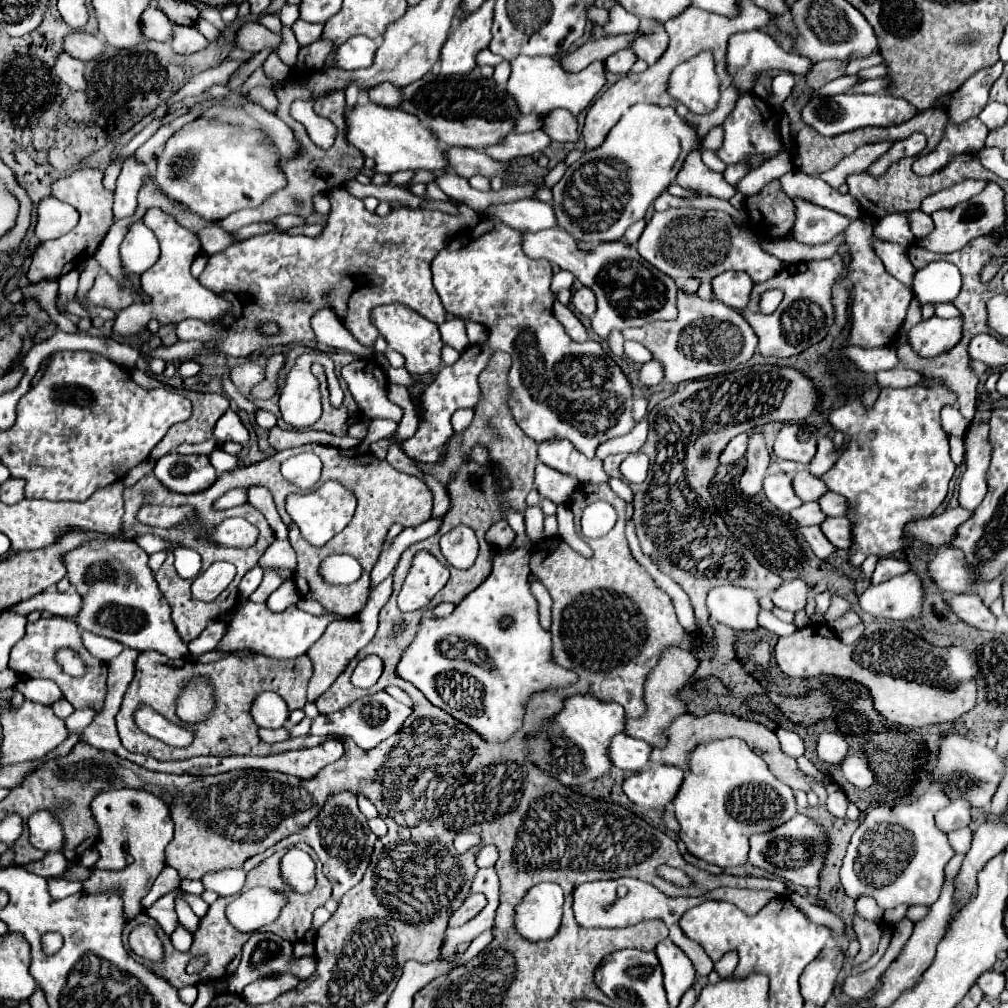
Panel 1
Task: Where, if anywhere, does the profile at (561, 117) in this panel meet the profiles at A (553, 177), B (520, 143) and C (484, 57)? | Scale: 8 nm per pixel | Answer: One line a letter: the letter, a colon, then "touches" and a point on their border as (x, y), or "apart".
A: apart
B: touches (546, 133)
C: apart

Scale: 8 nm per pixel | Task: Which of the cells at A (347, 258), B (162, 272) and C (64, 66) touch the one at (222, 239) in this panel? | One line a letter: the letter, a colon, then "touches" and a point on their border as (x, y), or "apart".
A: touches (223, 249)
B: touches (198, 240)
C: apart

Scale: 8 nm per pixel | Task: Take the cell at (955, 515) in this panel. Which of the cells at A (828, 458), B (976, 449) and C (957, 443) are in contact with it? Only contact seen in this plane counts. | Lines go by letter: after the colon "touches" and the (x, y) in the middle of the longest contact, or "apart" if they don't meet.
A: apart
B: touches (966, 508)
C: apart

